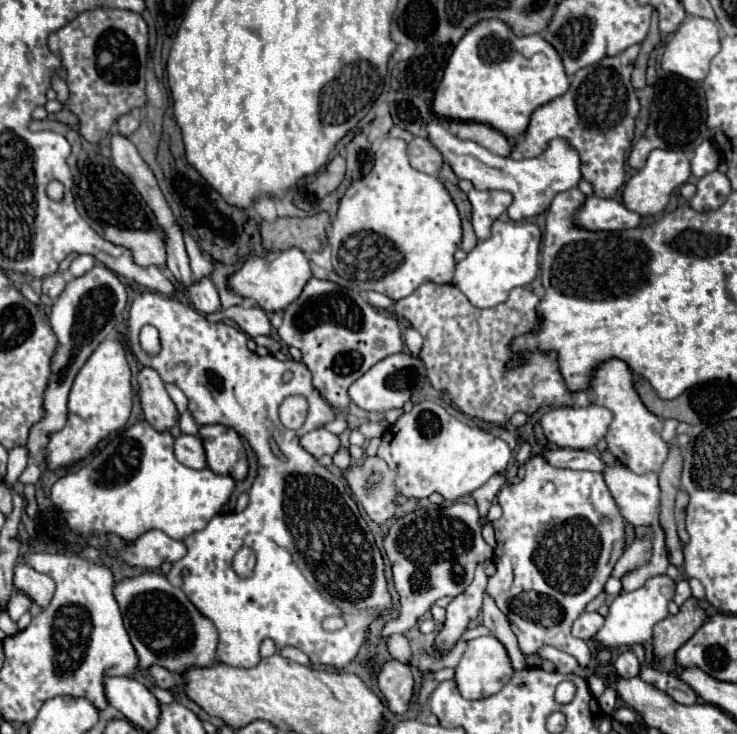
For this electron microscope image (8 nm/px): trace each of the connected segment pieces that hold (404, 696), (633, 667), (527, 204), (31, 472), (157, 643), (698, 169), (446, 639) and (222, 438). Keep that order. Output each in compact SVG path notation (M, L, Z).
M389 659L381 663L381 669L375 669L375 677L383 697L387 699L389 711L397 715L407 713L415 689L411 669L395 659Z
M623 651L623 653L619 653L613 665L615 665L615 671L617 671L621 677L625 677L625 679L639 675L639 661L637 661L637 657L635 657L633 651Z
M429 123L427 133L429 133L431 143L441 151L443 159L451 165L457 179L471 181L473 187L479 189L479 191L503 189L503 191L509 191L513 195L513 203L507 209L507 215L513 221L523 221L523 219L529 219L529 217L543 213L551 205L551 201L557 193L567 191L571 187L577 187L577 183L581 179L579 155L563 139L553 139L539 157L515 161L515 159L509 159L509 157L495 155L495 153L487 151L485 147L477 145L475 141L459 139L455 135L451 135L439 123Z
M27 465L25 467L25 471L19 475L19 481L25 485L25 483L37 483L37 479L39 479L39 467L37 465Z
M141 573L137 577L123 579L115 585L113 593L143 669L157 663L171 673L183 673L189 667L209 667L215 663L215 625L193 607L179 587L169 585L165 575Z
M703 141L695 151L693 151L693 157L691 157L691 173L695 177L703 177L711 171L717 169L717 165L721 163L721 151L715 147L715 143L711 141Z
M483 564L476 567L473 583L447 605L447 619L441 633L435 637L437 651L451 649L469 623L476 619L483 604L487 577Z
M203 425L199 439L205 447L207 467L219 475L229 475L237 481L247 477L247 455L241 437L225 425Z

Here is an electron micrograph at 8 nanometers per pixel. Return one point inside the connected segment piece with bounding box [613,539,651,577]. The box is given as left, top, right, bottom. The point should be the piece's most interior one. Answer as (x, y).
(638, 553)

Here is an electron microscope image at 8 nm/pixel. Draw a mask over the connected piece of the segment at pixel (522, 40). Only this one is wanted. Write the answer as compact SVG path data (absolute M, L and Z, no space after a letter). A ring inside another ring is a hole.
M499 19L479 21L453 49L443 81L433 99L433 111L445 119L487 123L509 139L525 133L531 113L563 95L569 79L559 53L541 37L515 37Z

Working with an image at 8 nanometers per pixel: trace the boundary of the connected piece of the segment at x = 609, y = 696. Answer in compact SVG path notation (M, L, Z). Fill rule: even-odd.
M605 689L603 695L597 699L599 701L599 707L603 709L603 713L613 713L615 711L615 701L617 701L617 695L613 689Z

